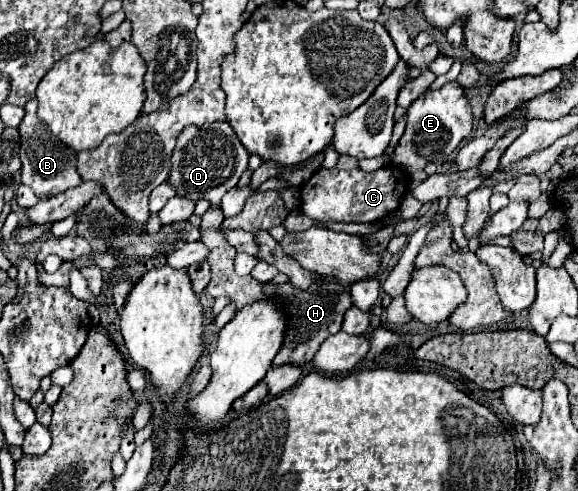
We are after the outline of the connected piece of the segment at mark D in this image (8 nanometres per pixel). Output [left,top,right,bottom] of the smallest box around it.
[170,121,248,205]

